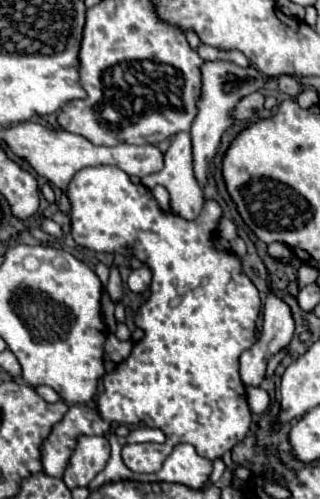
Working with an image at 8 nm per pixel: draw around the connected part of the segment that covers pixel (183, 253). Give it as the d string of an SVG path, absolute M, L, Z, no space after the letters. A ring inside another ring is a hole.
M94 166L78 170L70 180L70 188L66 188L66 196L70 200L70 230L74 242L94 252L132 254L144 262L152 270L152 298L140 306L134 320L136 326L146 332L144 338L132 348L128 360L104 376L104 394L100 394L96 402L98 418L90 418L88 408L70 406L42 446L44 472L48 476L60 478L72 448L76 446L78 434L106 434L112 422L146 424L162 428L166 434L164 444L154 444L154 448L144 448L142 454L132 454L132 464L128 464L132 472L158 472L172 446L180 442L192 444L196 452L208 460L224 456L250 430L252 418L246 387L238 374L238 356L256 342L254 328L260 314L260 298L256 286L242 274L242 262L238 256L212 248L212 236L222 214L218 202L206 200L200 218L186 222L178 214L162 212L152 192L142 184L134 184L130 176L118 166Z

